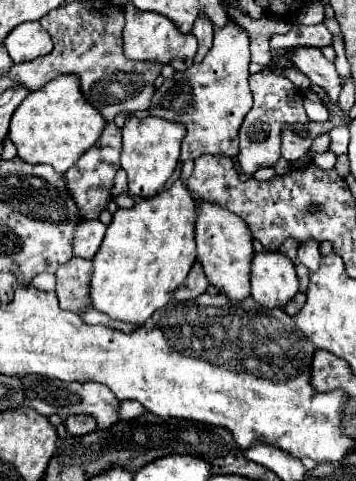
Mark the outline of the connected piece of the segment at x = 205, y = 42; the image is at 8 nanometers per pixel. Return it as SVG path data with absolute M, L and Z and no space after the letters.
M198 19L192 33L198 39L198 53L194 57L194 63L200 63L204 59L204 55L208 53L208 49L212 47L212 39L214 39L212 23L208 23L208 19Z

